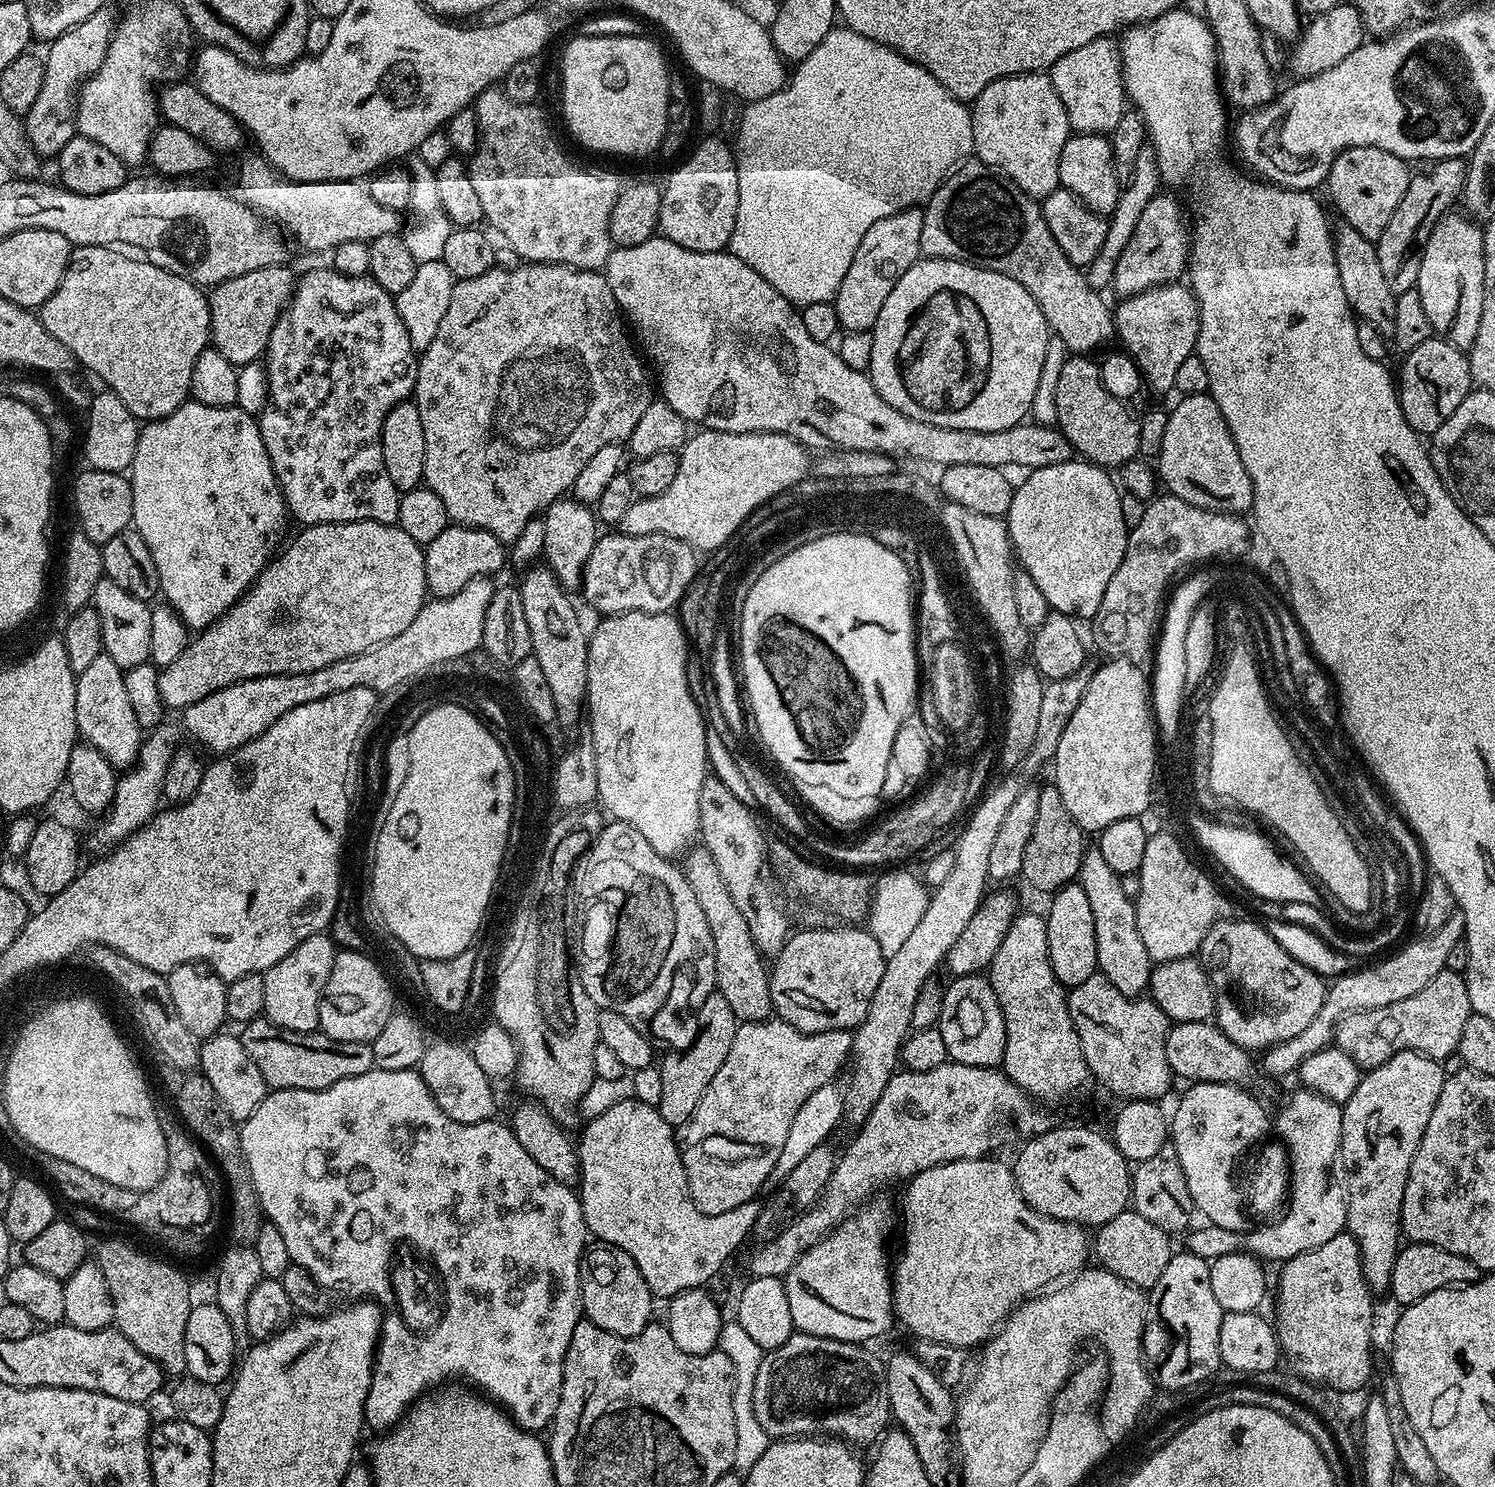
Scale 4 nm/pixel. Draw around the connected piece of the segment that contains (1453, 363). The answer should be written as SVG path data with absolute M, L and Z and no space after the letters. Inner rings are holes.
M1433 338L1422 342L1422 346L1414 346L1404 357L1404 365L1398 372L1398 395L1402 414L1406 422L1421 437L1431 437L1462 406L1468 393L1473 391L1474 381L1468 365L1465 349L1456 348L1450 341Z

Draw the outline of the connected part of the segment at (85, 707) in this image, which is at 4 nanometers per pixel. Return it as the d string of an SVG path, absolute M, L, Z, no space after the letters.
M101 654L76 678L76 731L83 743L100 751L116 770L132 767L142 743L142 729L126 695L124 673L114 658Z

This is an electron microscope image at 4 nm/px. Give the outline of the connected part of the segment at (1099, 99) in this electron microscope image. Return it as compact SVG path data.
M1101 38L1062 54L1050 70L1054 90L1066 106L1068 127L1073 133L1110 134L1124 117L1126 93L1124 91L1124 65L1120 58L1120 45L1115 39Z

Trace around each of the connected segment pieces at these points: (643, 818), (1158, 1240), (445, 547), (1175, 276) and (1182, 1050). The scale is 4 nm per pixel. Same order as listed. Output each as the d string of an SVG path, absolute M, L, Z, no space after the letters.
M619 612L616 616L604 616L596 629L591 629L588 637L588 686L586 689L586 712L592 715L592 733L590 739L594 746L594 754L598 762L598 790L596 791L599 803L604 803L603 811L612 815L613 821L628 824L660 856L676 858L680 851L683 853L697 839L700 831L700 811L698 798L702 790L702 782L709 775L710 765L708 751L706 750L706 723L700 717L700 708L688 689L688 652L690 645L688 637L684 634L684 627L675 615L667 612Z
M1134 1210L1118 1214L1118 1218L1099 1225L1095 1232L1094 1256L1100 1259L1097 1260L1099 1267L1141 1290L1151 1290L1155 1286L1158 1278L1162 1278L1162 1270L1166 1270L1166 1262L1174 1255L1174 1247L1168 1241L1171 1240L1169 1233Z
M449 523L448 528L424 548L424 561L429 593L436 598L447 598L471 580L495 577L495 572L506 564L506 544L481 528Z
M1157 194L1150 198L1129 244L1118 258L1114 289L1120 298L1138 295L1161 284L1179 281L1185 275L1190 251L1190 232L1183 224L1184 212L1172 196Z
M1208 1020L1173 1023L1166 1034L1166 1062L1173 1077L1188 1080L1184 1082L1251 1085L1252 1075L1256 1072L1252 1056L1249 1049L1230 1042L1224 1031Z

